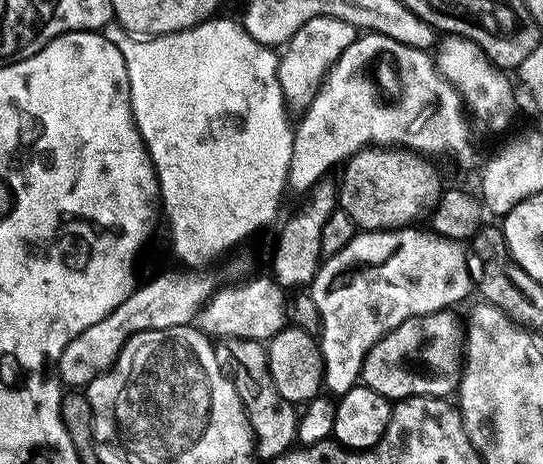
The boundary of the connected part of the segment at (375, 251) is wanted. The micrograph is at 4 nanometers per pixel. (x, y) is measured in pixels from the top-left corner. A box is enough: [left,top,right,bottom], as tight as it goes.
[307,226,475,398]

